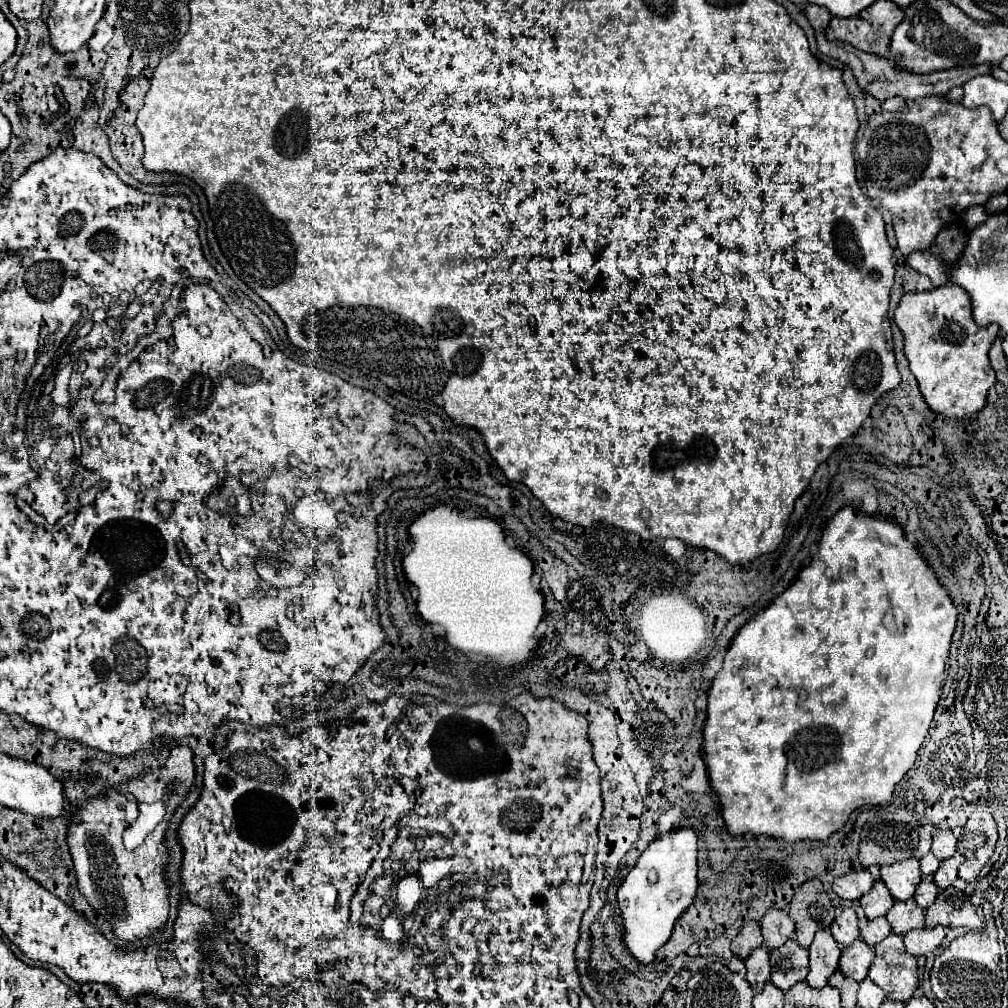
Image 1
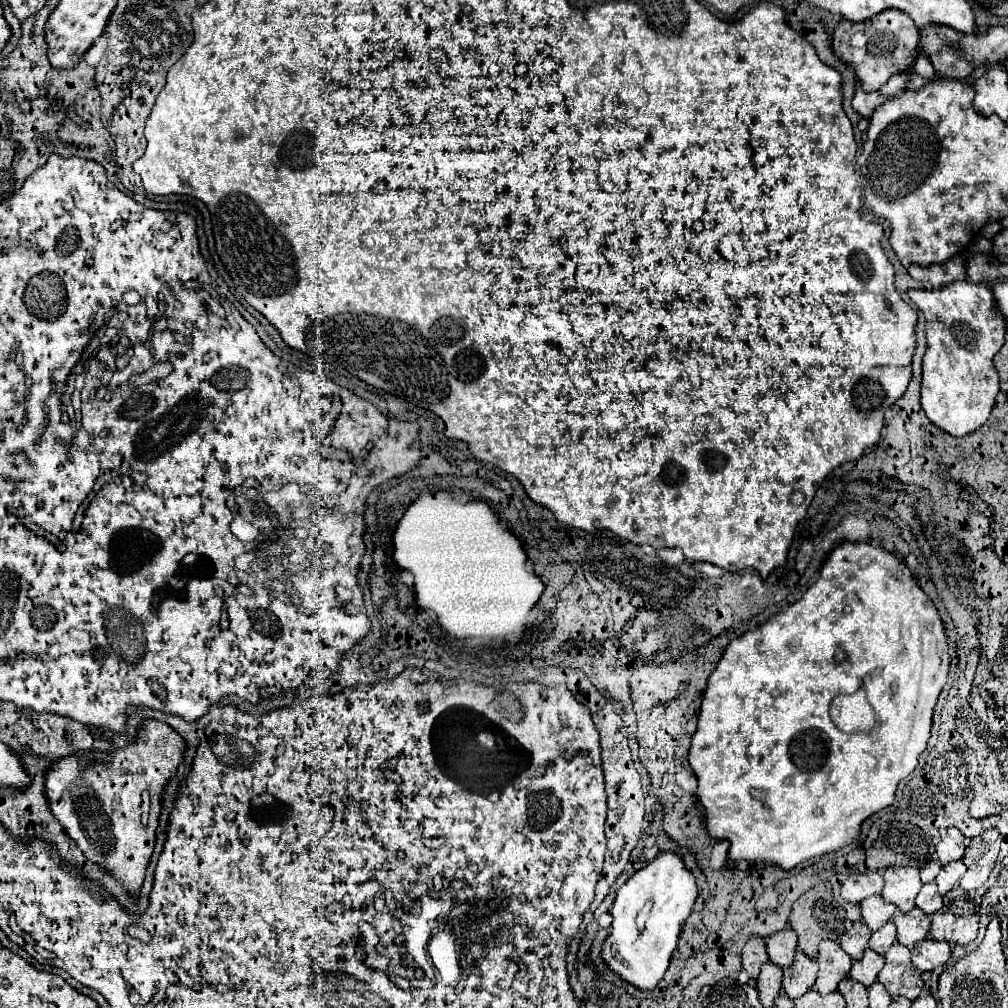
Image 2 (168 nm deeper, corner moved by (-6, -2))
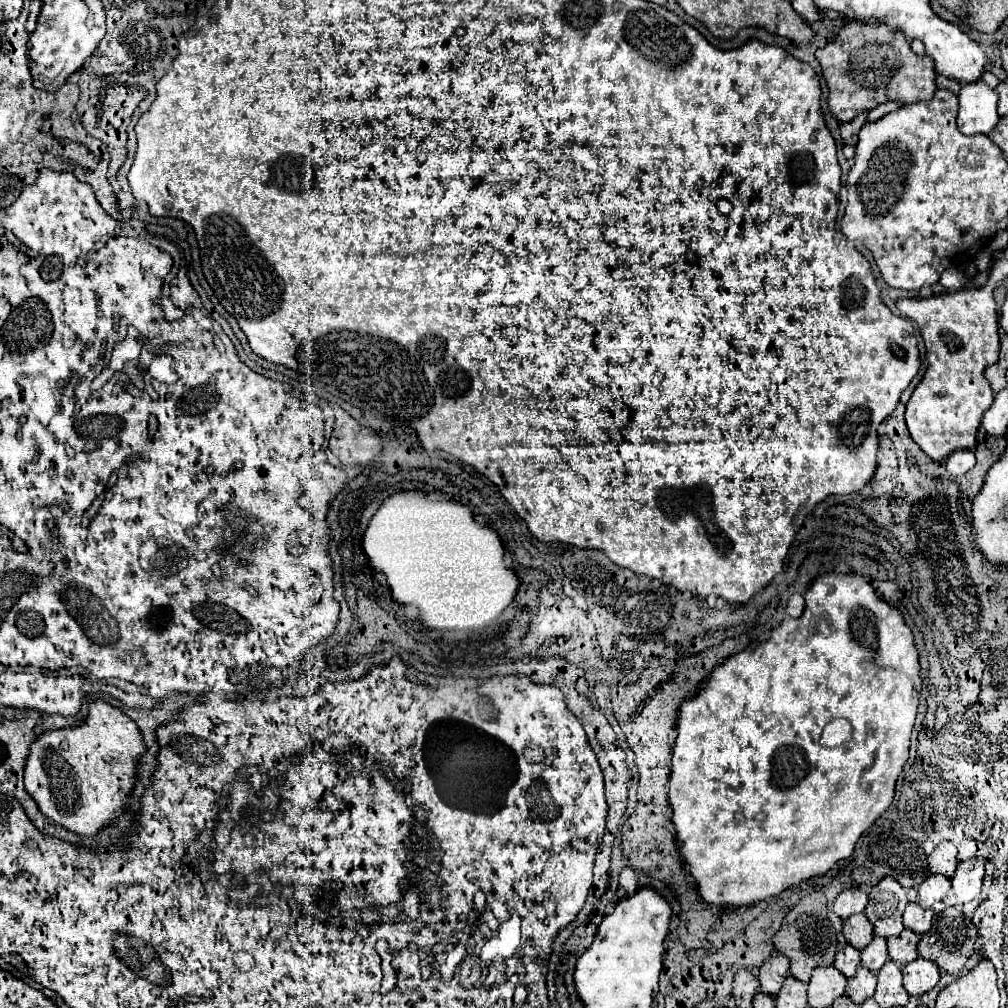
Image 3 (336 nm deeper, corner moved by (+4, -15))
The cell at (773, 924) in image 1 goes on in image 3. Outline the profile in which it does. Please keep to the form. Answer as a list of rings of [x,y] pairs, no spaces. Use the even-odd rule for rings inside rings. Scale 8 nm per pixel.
[[[774,952],[770,958],[764,960],[764,964],[758,970],[760,990],[774,996],[782,988],[786,974],[788,974],[788,958],[780,952]]]

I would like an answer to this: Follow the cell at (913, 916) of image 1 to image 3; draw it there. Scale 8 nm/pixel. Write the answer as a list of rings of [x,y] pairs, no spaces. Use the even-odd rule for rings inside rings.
[[[906,928],[900,936],[890,936],[888,940],[888,954],[890,960],[894,960],[900,966],[906,966],[908,962],[916,960],[916,944],[918,944],[918,934],[910,928]]]

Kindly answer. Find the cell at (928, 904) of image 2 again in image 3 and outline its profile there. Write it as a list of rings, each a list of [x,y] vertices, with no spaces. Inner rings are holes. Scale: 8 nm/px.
[[[910,902],[906,906],[906,910],[904,910],[904,926],[912,928],[918,934],[924,934],[924,932],[930,930],[932,918],[934,918],[934,912],[932,910],[924,910],[916,902]]]

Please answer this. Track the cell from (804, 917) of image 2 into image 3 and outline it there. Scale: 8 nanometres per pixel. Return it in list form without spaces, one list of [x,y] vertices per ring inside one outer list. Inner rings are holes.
[[[810,892],[804,896],[782,920],[780,930],[772,938],[774,948],[790,958],[790,974],[802,982],[810,980],[810,974],[816,966],[830,966],[836,954],[836,932],[828,920],[826,896],[822,892]]]

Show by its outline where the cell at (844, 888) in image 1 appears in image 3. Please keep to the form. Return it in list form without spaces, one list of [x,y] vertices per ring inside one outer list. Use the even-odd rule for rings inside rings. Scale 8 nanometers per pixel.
[[[848,888],[848,890],[842,890],[836,900],[834,900],[834,914],[838,914],[842,920],[846,920],[848,916],[852,914],[858,914],[858,912],[864,912],[868,904],[868,894],[862,890],[862,888]]]

